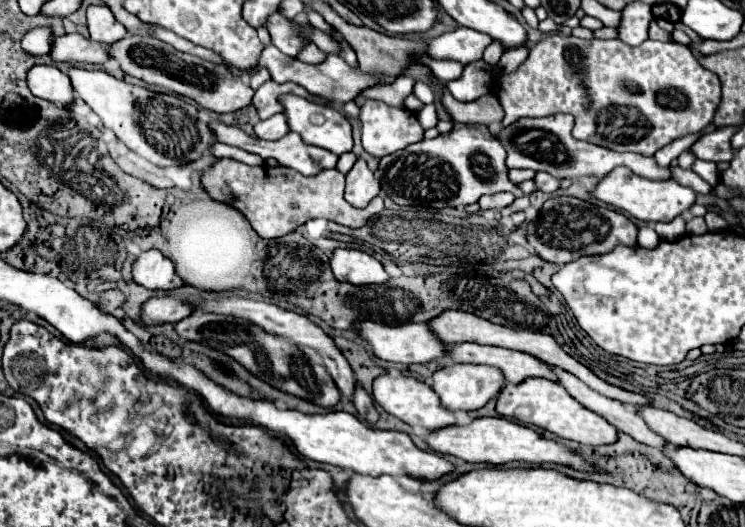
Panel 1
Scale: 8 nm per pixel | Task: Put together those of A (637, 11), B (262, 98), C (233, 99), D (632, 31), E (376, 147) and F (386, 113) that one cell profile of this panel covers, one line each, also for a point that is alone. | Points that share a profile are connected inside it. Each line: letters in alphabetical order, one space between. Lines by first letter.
A D
B
C
E F

